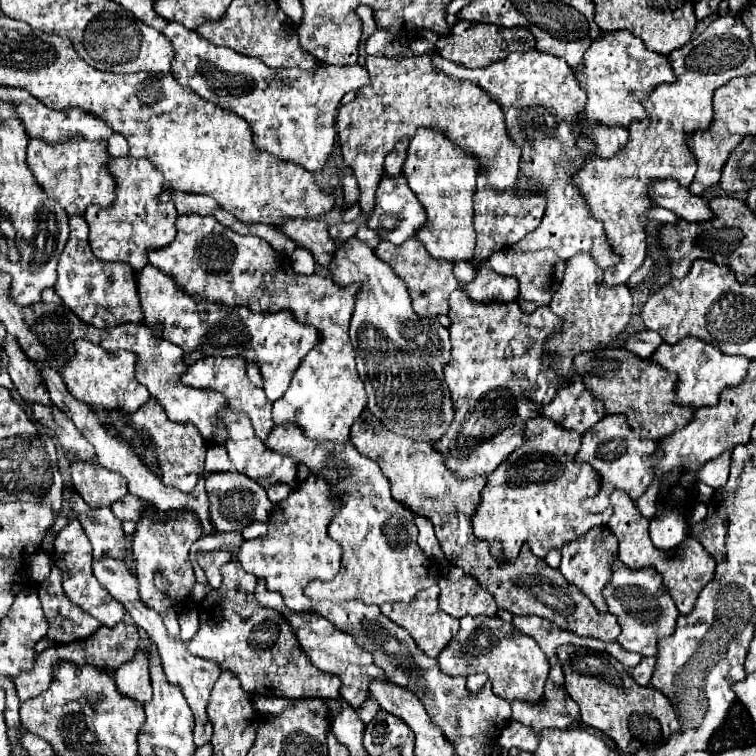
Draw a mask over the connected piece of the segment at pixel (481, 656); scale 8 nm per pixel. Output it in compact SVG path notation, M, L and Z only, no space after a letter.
M465 616L461 618L461 628L447 644L447 648L437 658L441 672L449 676L469 676L475 672L485 672L493 684L493 694L513 702L525 700L537 704L543 698L543 686L549 676L549 660L535 640L523 636L513 624L501 618L489 616Z

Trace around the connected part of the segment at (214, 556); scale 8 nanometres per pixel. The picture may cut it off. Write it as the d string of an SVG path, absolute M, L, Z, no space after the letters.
M209 550L209 552L197 552L197 564L203 568L207 582L211 588L219 588L221 584L221 572L219 568L223 564L231 562L231 552L227 550Z

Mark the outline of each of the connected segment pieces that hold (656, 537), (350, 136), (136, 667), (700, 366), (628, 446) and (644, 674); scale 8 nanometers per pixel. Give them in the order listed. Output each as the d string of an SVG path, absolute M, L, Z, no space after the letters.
M671 508L671 510L663 510L661 516L651 520L649 532L651 532L653 544L657 548L667 550L667 548L673 548L685 540L689 526L685 522L685 516L677 508Z
M429 54L393 58L367 56L365 68L369 70L371 82L357 92L353 102L339 108L337 130L345 164L353 170L361 188L359 208L367 216L361 222L357 236L361 236L367 246L375 248L379 244L379 236L367 226L367 220L375 208L375 190L379 184L379 174L383 174L385 156L397 140L403 136L411 138L421 126L447 134L447 138L475 154L481 168L487 168L487 182L493 188L503 190L515 184L521 148L507 136L501 106L483 88L469 80L457 80L445 72L439 72L433 66L433 56Z
M137 648L131 662L125 662L115 670L115 680L119 692L131 696L139 702L151 702L151 680L149 680L149 660L141 648Z
M687 338L679 340L679 344L661 344L653 356L653 362L661 364L663 368L677 372L681 386L677 388L675 402L681 406L701 408L701 406L715 406L719 402L719 396L727 388L737 388L743 378L747 376L747 368L751 364L751 358L745 356L727 356L719 352L719 348L713 348L711 344L703 344L701 340Z
M615 414L615 416L603 418L599 424L595 424L595 428L589 428L583 434L581 450L579 450L577 456L579 456L579 460L593 464L595 470L603 478L599 494L595 498L587 498L583 502L583 508L587 508L589 512L603 512L605 508L608 508L604 506L604 502L609 500L613 490L623 490L633 500L637 500L647 490L647 486L655 480L653 468L661 460L663 452L657 448L657 442L641 438L641 432L637 428L629 426L627 416Z
M643 658L641 664L633 668L633 680L641 686L649 686L653 670L655 670L655 658Z

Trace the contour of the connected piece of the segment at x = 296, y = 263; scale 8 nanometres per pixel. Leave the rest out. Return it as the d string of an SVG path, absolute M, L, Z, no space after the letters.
M297 246L295 252L291 254L291 264L297 274L313 274L315 272L315 260L307 248Z

